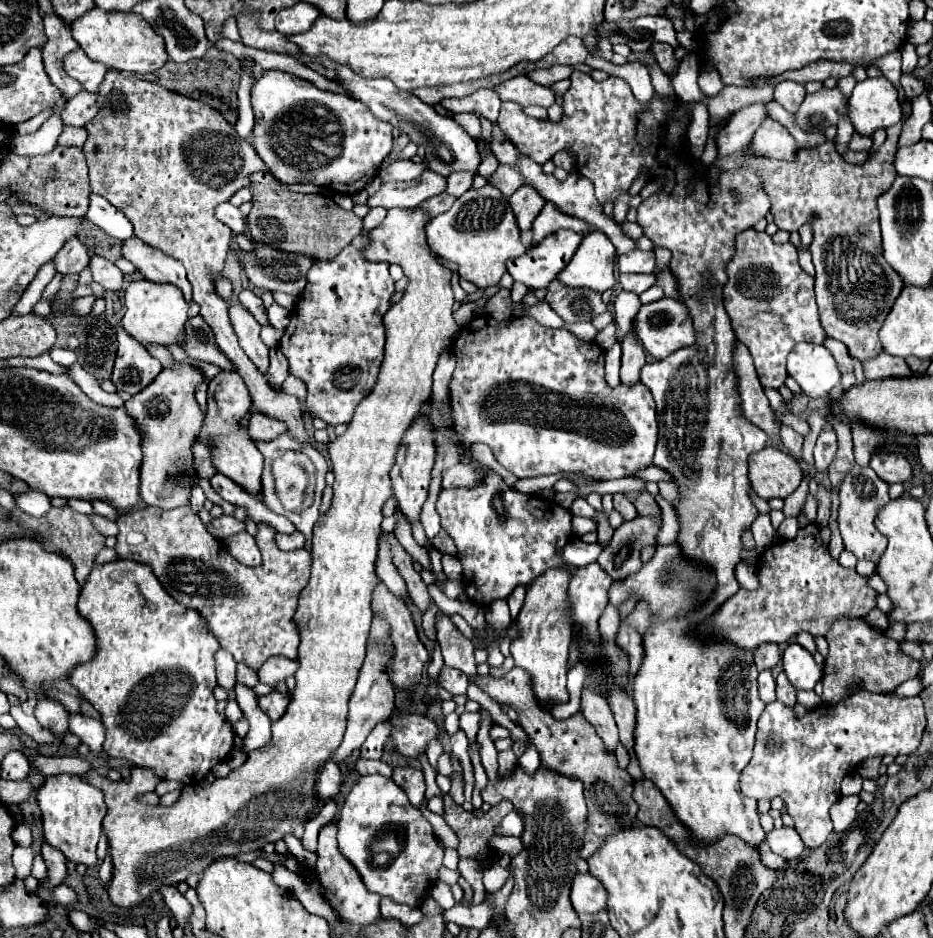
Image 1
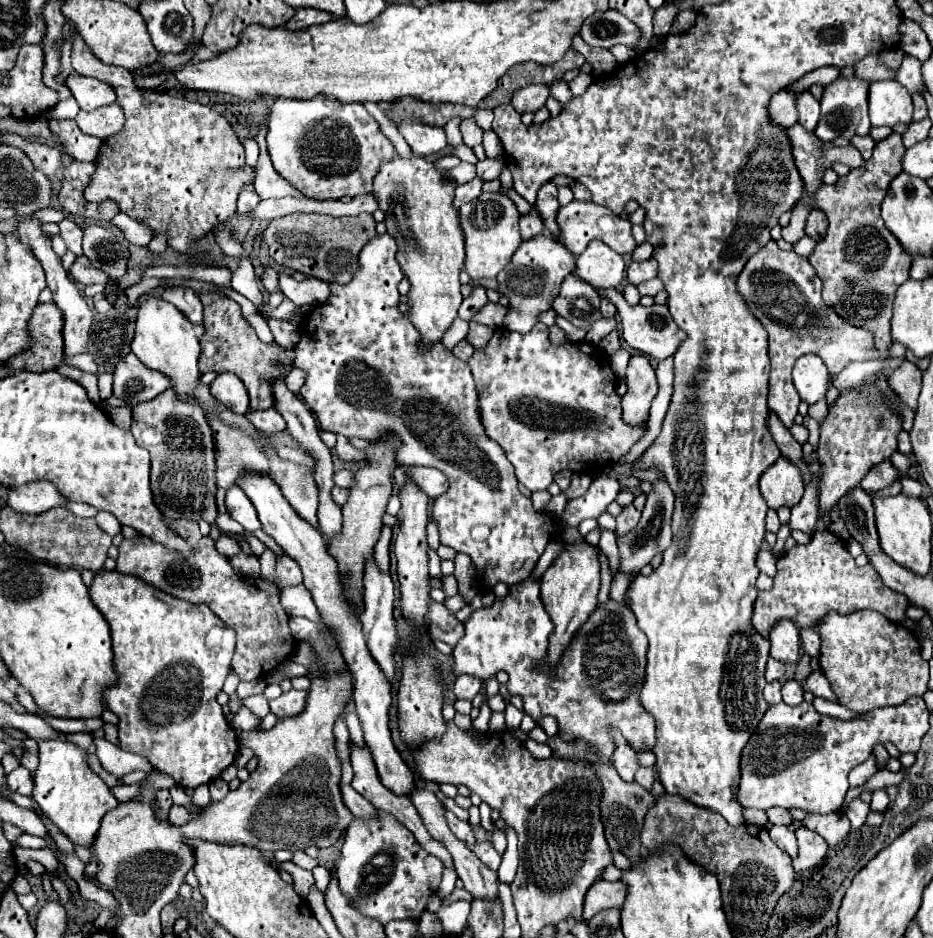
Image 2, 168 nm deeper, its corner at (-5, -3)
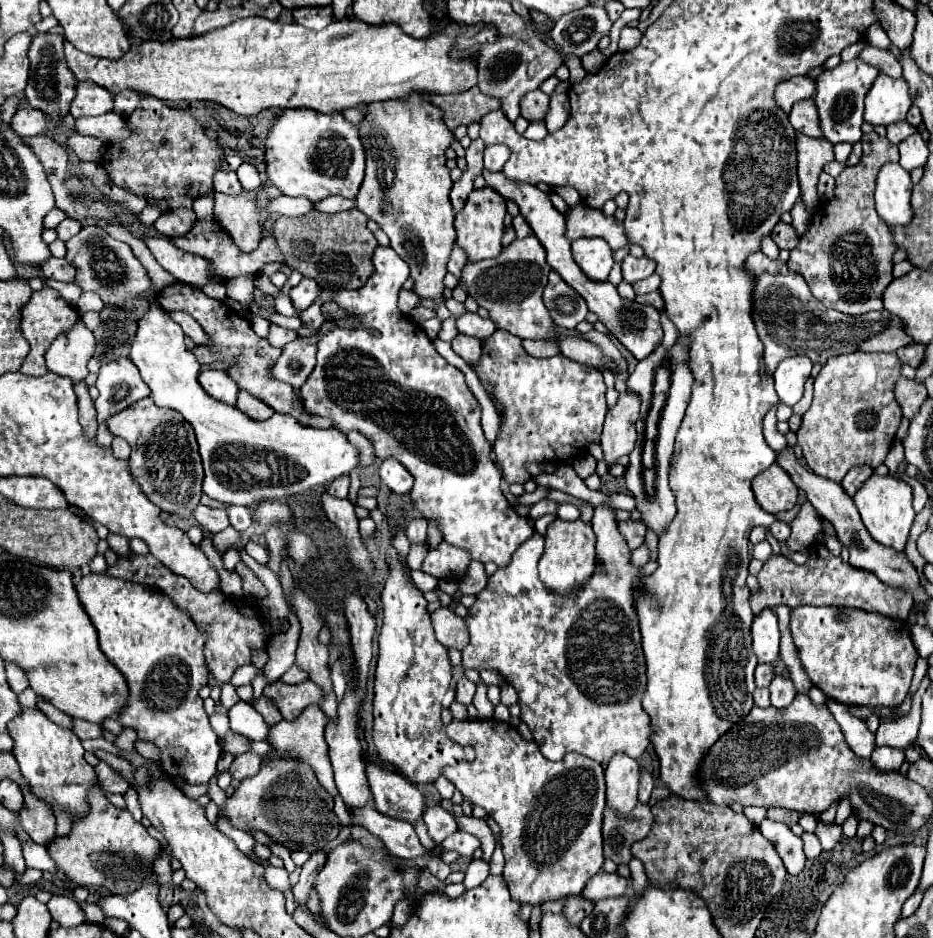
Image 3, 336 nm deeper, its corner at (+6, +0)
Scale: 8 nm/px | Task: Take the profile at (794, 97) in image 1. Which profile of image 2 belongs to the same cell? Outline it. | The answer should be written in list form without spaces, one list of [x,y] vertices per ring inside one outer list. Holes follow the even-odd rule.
[[[803,92],[797,98],[797,110],[799,110],[799,124],[807,132],[813,132],[819,122],[819,102],[813,98],[811,92]]]

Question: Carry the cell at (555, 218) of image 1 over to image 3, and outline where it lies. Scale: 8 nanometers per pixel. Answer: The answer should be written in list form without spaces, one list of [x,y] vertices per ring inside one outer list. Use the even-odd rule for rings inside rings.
[[[578,203],[570,207],[566,217],[566,239],[576,241],[578,237],[600,237],[612,251],[628,245],[624,235],[624,225],[614,217],[606,217],[600,209],[590,209]]]

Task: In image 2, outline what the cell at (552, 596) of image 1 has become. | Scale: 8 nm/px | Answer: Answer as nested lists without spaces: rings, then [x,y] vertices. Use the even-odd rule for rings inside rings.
[[[589,542],[581,544],[567,544],[563,552],[553,560],[553,564],[547,568],[547,572],[541,578],[541,600],[545,604],[545,610],[551,614],[555,632],[549,640],[549,656],[551,666],[557,662],[561,652],[571,642],[573,634],[577,632],[579,624],[583,624],[589,614],[597,606],[597,594],[601,586],[601,564],[599,564],[599,550],[591,546]]]

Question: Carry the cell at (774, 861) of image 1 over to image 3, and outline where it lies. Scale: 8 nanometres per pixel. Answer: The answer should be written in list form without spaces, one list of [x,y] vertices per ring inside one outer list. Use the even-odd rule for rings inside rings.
[[[802,833],[802,841],[804,841],[804,853],[808,859],[814,859],[822,853],[822,847],[820,847],[820,841],[814,833]]]

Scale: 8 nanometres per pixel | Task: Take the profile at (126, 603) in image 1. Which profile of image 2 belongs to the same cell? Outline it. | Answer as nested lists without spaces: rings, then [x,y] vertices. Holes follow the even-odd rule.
[[[99,570],[89,586],[89,596],[109,622],[113,638],[119,684],[105,690],[105,702],[107,708],[119,716],[119,748],[145,756],[155,770],[169,774],[183,788],[197,788],[217,780],[219,774],[235,762],[239,750],[237,734],[227,724],[225,714],[215,700],[231,672],[235,630],[225,626],[209,606],[179,600],[137,576],[119,574],[117,570]]]

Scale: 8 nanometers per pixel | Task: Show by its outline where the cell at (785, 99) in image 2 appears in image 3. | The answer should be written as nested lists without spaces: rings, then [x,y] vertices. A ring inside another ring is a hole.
[[[798,75],[798,77],[792,77],[792,79],[786,79],[786,81],[778,83],[778,87],[774,91],[774,99],[780,105],[780,109],[788,115],[790,109],[792,109],[792,103],[812,97],[814,91],[816,91],[814,81]]]

